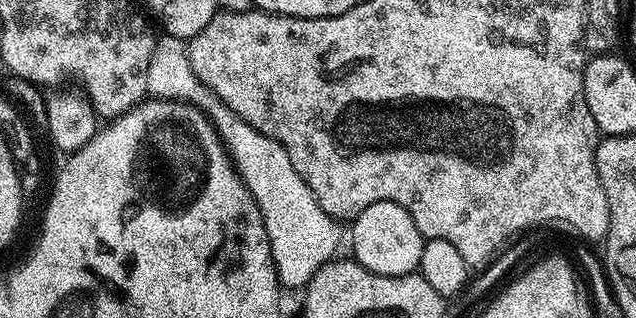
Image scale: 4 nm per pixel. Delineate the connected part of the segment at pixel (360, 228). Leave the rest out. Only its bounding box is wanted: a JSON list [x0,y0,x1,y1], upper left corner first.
[351,202,427,276]

